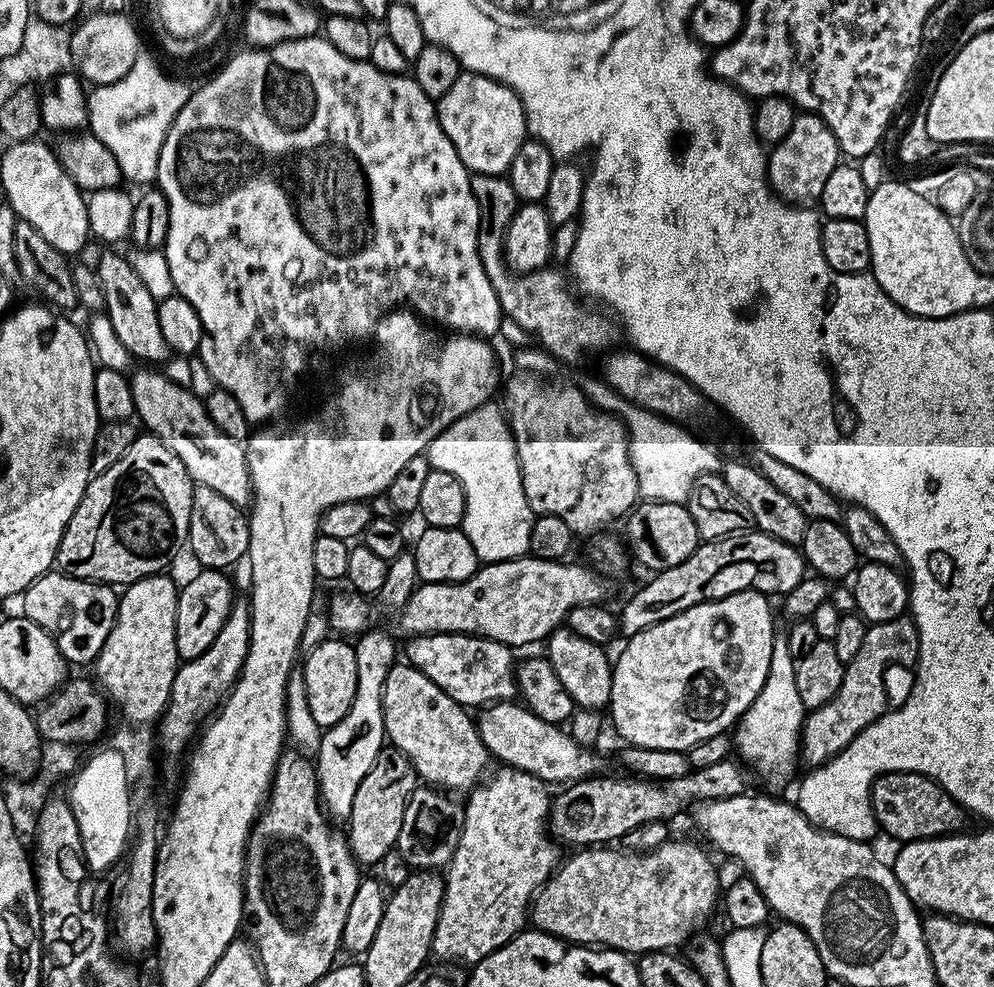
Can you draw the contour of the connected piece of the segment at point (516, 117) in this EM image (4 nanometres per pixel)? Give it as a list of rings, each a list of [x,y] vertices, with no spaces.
[[[461,71],[458,82],[436,104],[436,116],[446,138],[458,150],[458,158],[472,174],[505,175],[518,146],[528,136],[528,120],[515,90],[477,72]]]

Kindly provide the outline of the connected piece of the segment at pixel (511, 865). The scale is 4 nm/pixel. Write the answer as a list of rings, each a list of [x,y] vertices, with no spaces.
[[[500,766],[497,769],[492,777],[489,775],[467,793],[468,804],[463,805],[464,825],[458,838],[458,850],[454,850],[454,858],[443,877],[444,901],[431,950],[435,959],[437,956],[440,960],[461,960],[467,966],[475,966],[479,960],[510,942],[525,927],[533,896],[551,878],[562,860],[561,849],[546,831],[550,792],[544,781],[517,768]]]

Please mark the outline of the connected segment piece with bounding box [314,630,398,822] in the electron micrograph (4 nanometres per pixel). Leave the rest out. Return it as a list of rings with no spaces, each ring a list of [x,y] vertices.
[[[365,631],[354,644],[358,662],[358,690],[354,692],[354,702],[346,712],[346,718],[321,735],[320,749],[314,757],[316,781],[320,784],[320,802],[333,821],[347,821],[354,806],[354,794],[358,794],[358,785],[362,778],[366,778],[366,774],[370,774],[370,766],[374,766],[378,754],[386,747],[382,690],[386,686],[386,674],[390,674],[390,670],[398,663],[398,656],[391,631],[372,631]]]

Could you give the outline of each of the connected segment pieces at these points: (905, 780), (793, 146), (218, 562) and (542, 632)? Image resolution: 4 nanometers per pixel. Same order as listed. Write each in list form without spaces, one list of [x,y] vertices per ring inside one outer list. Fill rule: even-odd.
[[[887,772],[877,776],[872,784],[872,813],[876,816],[877,825],[884,828],[896,839],[896,842],[907,842],[910,840],[925,840],[931,836],[943,836],[959,832],[965,827],[965,809],[960,807],[960,803],[945,792],[936,781],[928,776],[923,776],[917,772]]]
[[[800,114],[790,134],[786,134],[786,138],[775,145],[767,157],[768,182],[772,191],[790,204],[808,206],[819,201],[822,186],[826,186],[826,178],[830,178],[830,173],[841,163],[842,153],[834,134],[824,125],[820,116]]]
[[[196,484],[192,489],[192,505],[190,506],[190,530],[187,547],[192,548],[192,556],[204,570],[228,570],[231,564],[245,559],[248,554],[250,530],[249,517],[239,504],[230,502],[230,498],[222,498],[218,490],[210,490],[210,486]]]
[[[529,554],[497,564],[484,564],[476,569],[473,576],[457,584],[421,583],[416,593],[406,602],[406,606],[399,609],[397,616],[400,617],[396,620],[395,631],[400,631],[404,638],[429,636],[435,632],[457,632],[490,638],[494,642],[508,645],[513,650],[519,650],[523,644],[547,641],[548,637],[567,621],[570,610],[578,606],[601,603],[605,599],[603,596],[608,592],[608,584],[604,581],[607,579],[599,571],[568,563]]]

